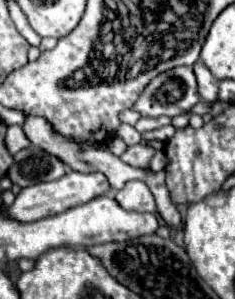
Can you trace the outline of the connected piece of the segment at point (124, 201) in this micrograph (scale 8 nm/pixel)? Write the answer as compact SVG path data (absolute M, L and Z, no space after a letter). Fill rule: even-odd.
M129 181L121 191L117 191L115 201L127 211L155 213L155 199L143 181Z

